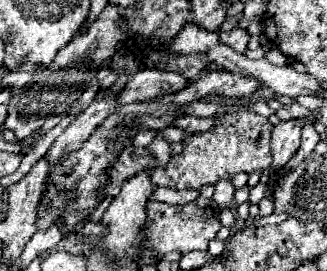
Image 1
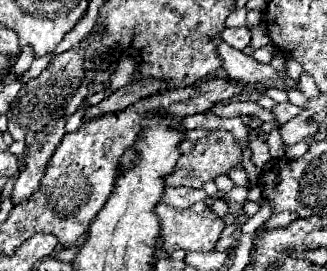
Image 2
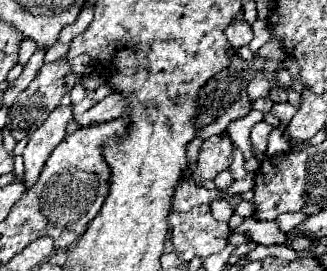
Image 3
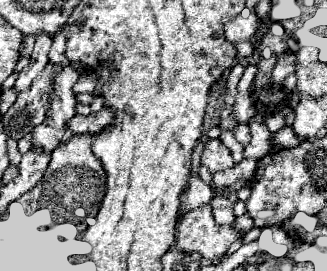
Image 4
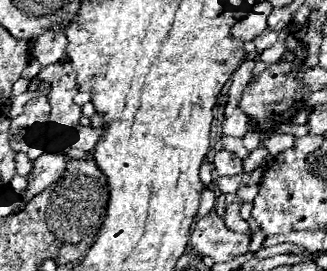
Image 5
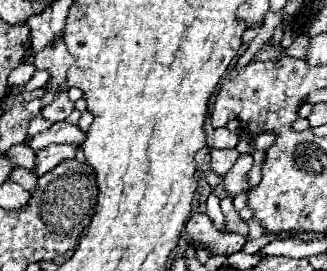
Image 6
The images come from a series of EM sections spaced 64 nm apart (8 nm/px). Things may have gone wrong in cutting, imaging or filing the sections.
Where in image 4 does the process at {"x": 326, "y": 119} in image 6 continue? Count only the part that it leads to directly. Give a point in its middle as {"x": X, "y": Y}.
{"x": 311, "y": 115}

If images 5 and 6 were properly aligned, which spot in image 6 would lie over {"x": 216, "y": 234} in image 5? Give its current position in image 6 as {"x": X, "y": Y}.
{"x": 208, "y": 228}

